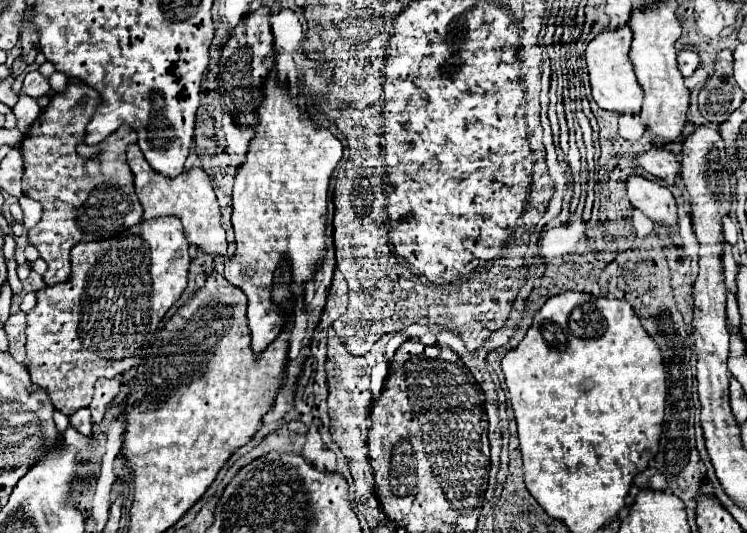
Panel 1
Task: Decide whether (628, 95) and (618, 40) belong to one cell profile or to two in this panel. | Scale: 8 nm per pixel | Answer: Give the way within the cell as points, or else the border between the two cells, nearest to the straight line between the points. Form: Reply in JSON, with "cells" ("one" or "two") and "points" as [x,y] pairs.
{"cells":"one","points":[[619,68]]}

